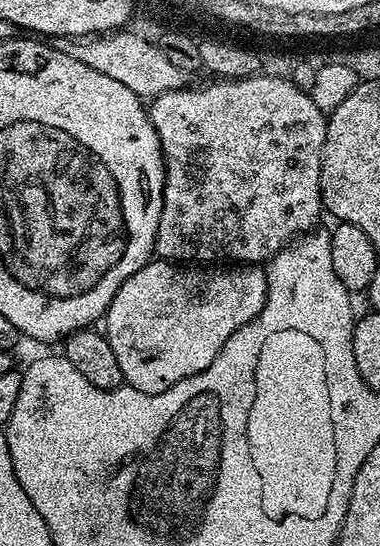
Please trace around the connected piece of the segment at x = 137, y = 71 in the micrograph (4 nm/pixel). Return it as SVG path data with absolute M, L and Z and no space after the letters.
M121 29L92 37L57 37L51 44L55 49L75 57L75 61L83 61L83 65L99 69L99 73L112 75L114 81L127 85L131 93L140 95L145 101L152 101L158 95L179 89L187 83L187 72L171 65L171 61L163 57L163 49L159 49L152 38L141 42L140 39L125 35Z

